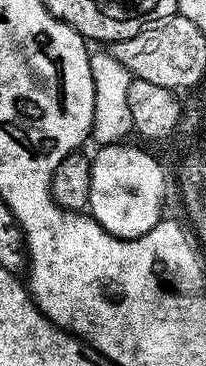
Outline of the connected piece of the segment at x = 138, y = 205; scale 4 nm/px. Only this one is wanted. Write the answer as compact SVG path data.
M130 142L108 144L97 149L90 161L90 202L89 215L94 217L96 223L104 226L108 234L119 236L122 240L135 240L148 230L152 230L158 221L163 219L162 199L166 196L166 176L158 165L154 156L149 156L142 148L133 148Z

